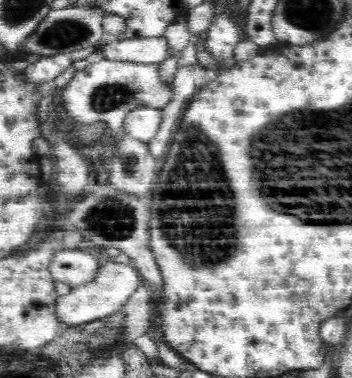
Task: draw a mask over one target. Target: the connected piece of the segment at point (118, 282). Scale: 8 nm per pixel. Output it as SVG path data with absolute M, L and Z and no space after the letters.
M109 261L103 267L99 266L91 281L71 288L65 295L57 295L53 299L53 316L63 329L85 325L111 313L121 312L123 303L129 299L129 295L138 287L140 276L131 264L117 264Z

